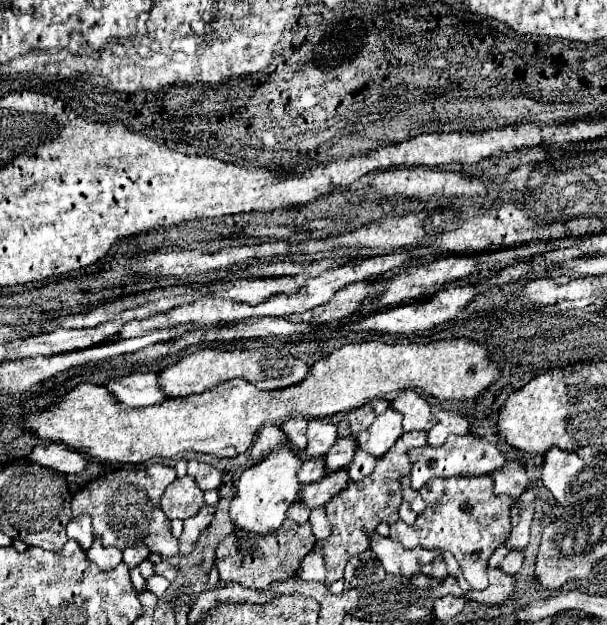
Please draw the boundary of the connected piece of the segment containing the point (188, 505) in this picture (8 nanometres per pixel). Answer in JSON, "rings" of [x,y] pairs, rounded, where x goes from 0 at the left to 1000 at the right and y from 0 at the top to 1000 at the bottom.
{"rings":[[[300,763],[290,766],[267,795],[267,818],[273,821],[277,830],[310,830],[326,824],[326,818],[336,808],[336,789],[329,779],[323,779],[323,770],[316,763]]]}

